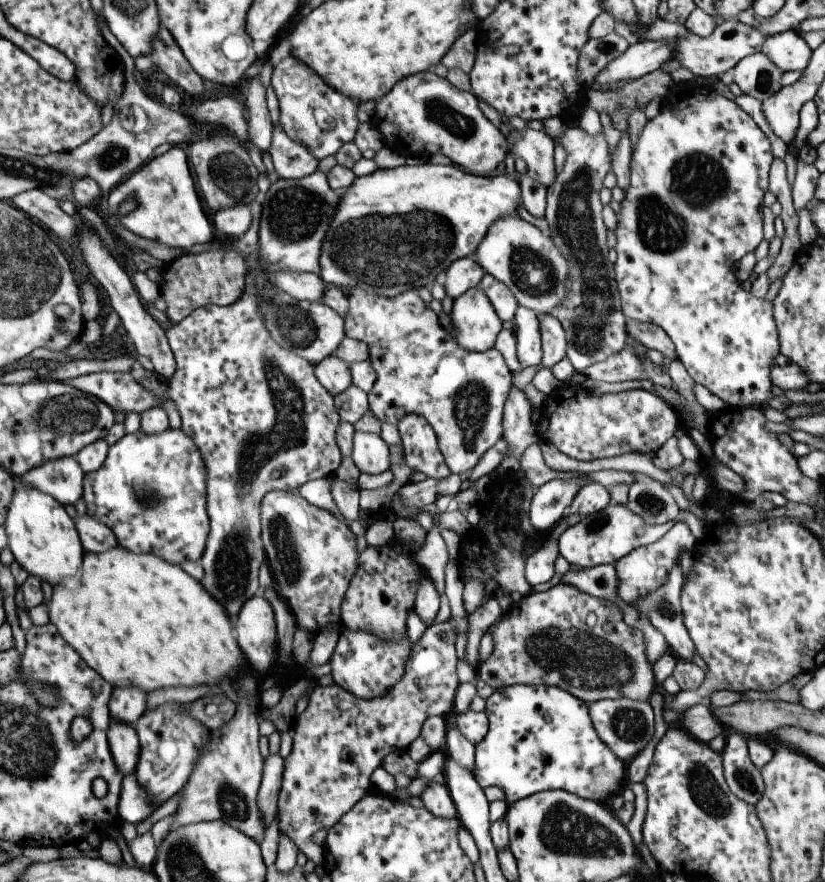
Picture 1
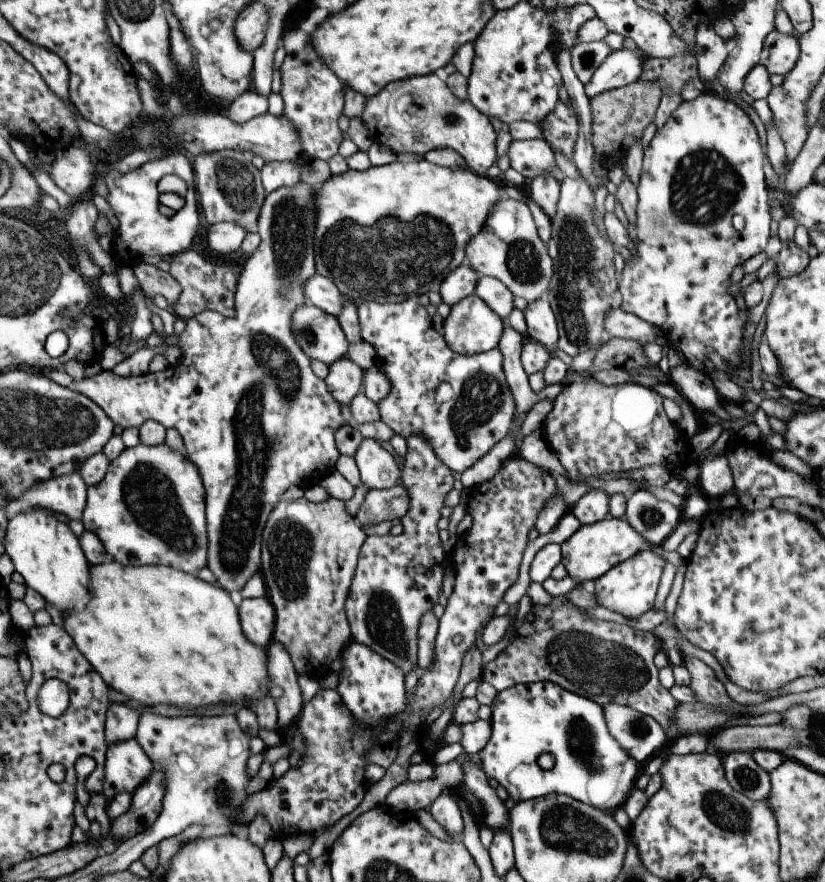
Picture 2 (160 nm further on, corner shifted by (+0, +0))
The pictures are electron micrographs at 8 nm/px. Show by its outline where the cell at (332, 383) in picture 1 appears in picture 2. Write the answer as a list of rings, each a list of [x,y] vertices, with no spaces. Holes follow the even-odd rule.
[[[344,357],[327,368],[324,382],[335,402],[343,406],[349,404],[349,400],[359,393],[362,379],[361,368]]]

